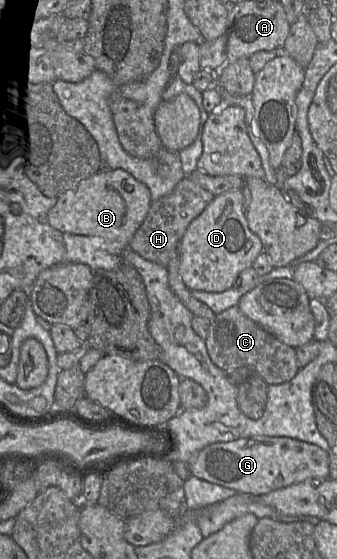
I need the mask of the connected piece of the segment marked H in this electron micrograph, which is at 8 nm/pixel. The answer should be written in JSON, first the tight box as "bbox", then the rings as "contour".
{"bbox":[129,176,214,267],"contour":[[[185,176],[170,194],[151,201],[148,213],[132,237],[129,248],[144,259],[167,267],[169,261],[179,255],[180,241],[191,221],[202,213],[214,197]]]}

